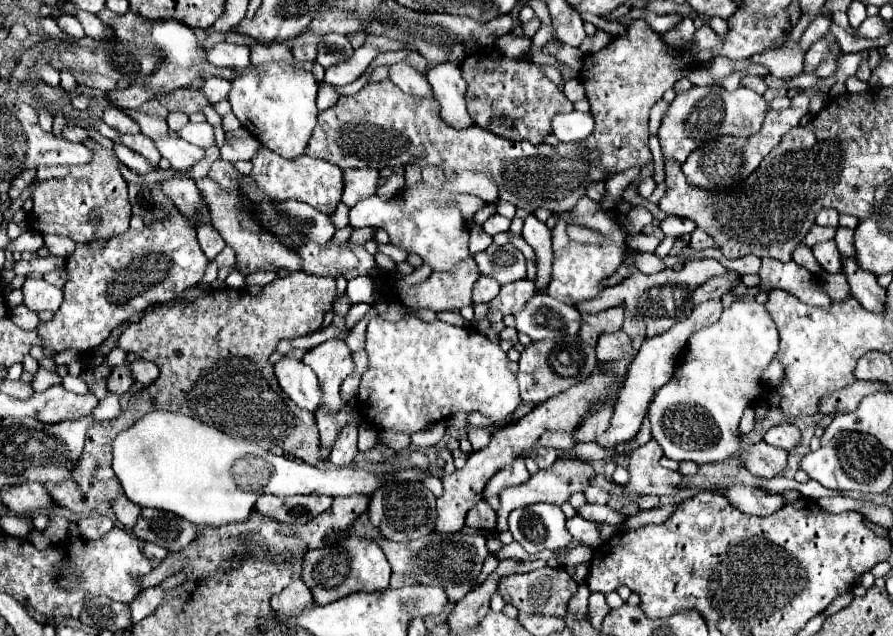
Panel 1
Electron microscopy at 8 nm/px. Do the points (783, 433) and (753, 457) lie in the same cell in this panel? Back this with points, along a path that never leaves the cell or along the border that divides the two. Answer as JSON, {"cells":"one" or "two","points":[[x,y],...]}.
{"cells":"two","points":[[763,441],[766,442],[766,444],[778,448],[783,448],[784,450],[787,450],[789,452]]}

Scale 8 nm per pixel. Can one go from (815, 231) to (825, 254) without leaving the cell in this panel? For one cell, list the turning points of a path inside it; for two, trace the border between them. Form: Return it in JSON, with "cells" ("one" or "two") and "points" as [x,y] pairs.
{"cells":"two","points":[[812,249],[816,244],[821,244],[822,242],[826,242],[826,240],[834,239]]}

